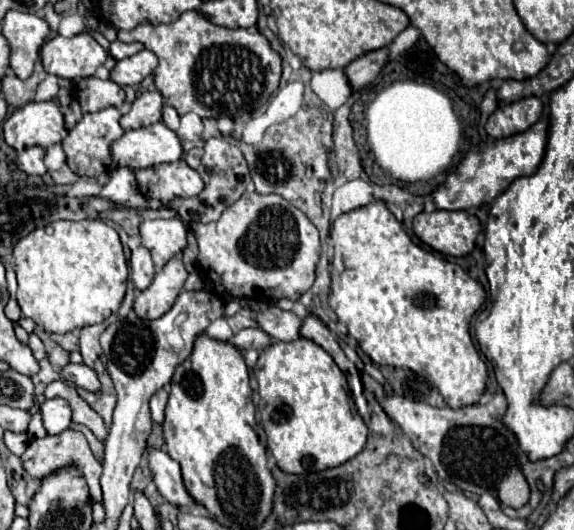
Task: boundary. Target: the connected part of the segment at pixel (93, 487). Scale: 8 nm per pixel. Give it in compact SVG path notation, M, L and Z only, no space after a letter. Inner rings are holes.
M64 430L62 434L56 434L56 436L46 436L46 438L36 438L28 444L26 452L22 454L22 464L26 468L26 472L32 476L32 478L44 478L46 474L62 468L62 466L68 466L68 464L78 464L80 470L84 472L86 480L88 480L88 488L90 488L90 496L92 500L100 502L102 504L102 490L100 490L100 474L102 474L102 464L94 458L92 450L88 448L88 442L84 438L82 432L78 430Z

